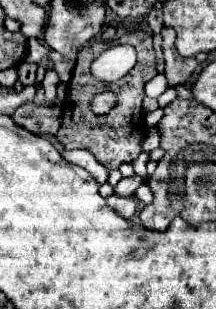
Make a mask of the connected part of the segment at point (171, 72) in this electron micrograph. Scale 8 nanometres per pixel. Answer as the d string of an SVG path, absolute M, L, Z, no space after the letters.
M164 27L162 29L162 39L164 39L164 43L162 43L162 47L164 47L164 59L166 59L166 71L164 73L166 73L168 83L172 87L178 85L178 83L186 83L190 79L192 71L198 67L198 61L192 59L192 57L184 59L176 51L176 47L174 47L176 35L174 35L172 27Z

